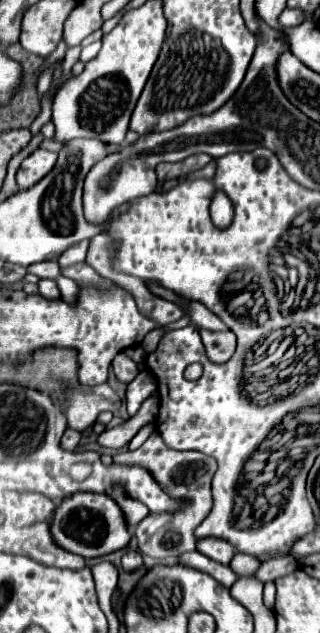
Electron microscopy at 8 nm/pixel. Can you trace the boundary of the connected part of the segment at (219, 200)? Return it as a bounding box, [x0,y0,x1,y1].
[210,191,234,229]

